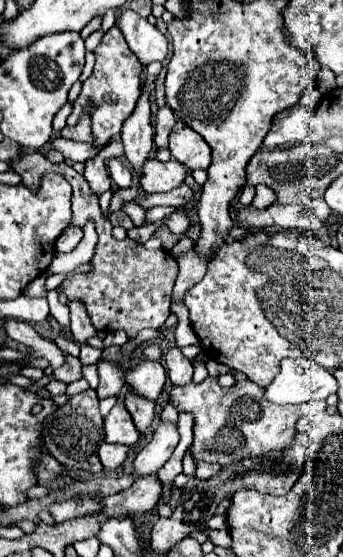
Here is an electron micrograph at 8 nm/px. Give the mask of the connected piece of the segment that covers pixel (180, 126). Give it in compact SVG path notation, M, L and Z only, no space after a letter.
M178 121L168 137L168 151L172 159L180 161L188 169L208 169L210 165L210 147L198 133L194 133L188 125Z

